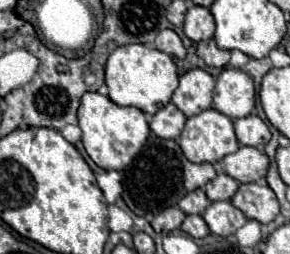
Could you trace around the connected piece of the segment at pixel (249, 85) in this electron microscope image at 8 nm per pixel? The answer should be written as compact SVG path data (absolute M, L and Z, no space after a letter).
M223 69L213 95L215 109L231 119L247 117L255 107L253 79L241 69Z

